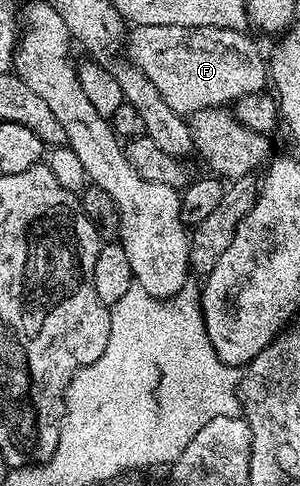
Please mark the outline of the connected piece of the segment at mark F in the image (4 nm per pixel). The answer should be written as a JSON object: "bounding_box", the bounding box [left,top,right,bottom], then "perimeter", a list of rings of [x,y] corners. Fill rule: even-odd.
{"bounding_box":[126,25,269,115],"perimeter":[[[137,25],[127,34],[126,56],[158,87],[162,99],[166,99],[174,111],[191,115],[203,109],[231,106],[241,97],[265,88],[269,70],[248,35],[226,27]]]}

